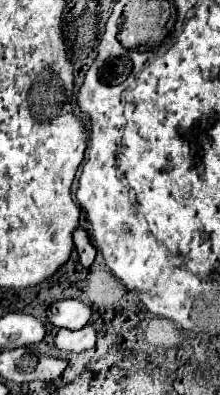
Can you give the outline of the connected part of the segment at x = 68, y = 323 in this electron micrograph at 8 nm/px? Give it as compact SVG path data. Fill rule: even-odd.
M75 298L73 300L59 300L47 308L47 320L55 328L79 330L89 322L89 318L91 318L91 308Z

